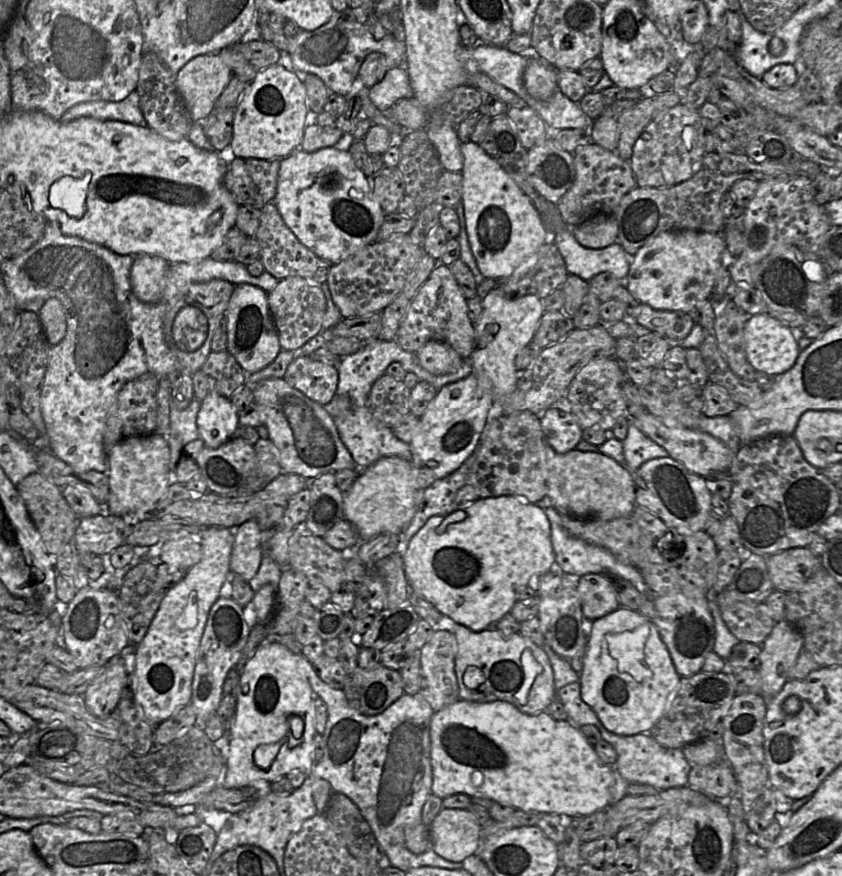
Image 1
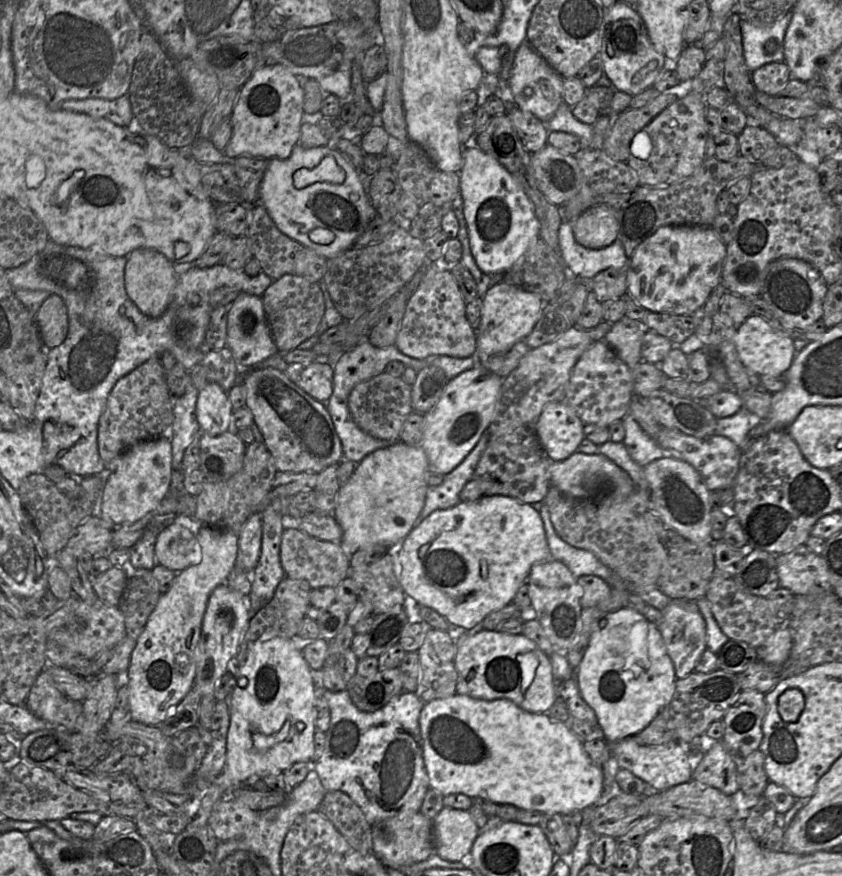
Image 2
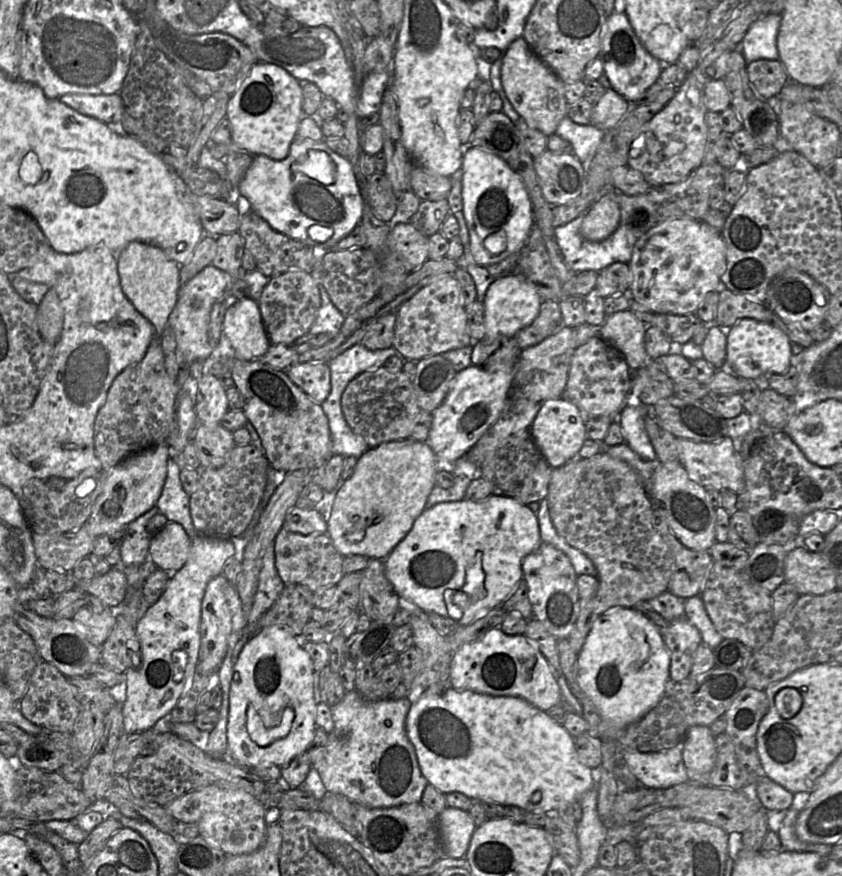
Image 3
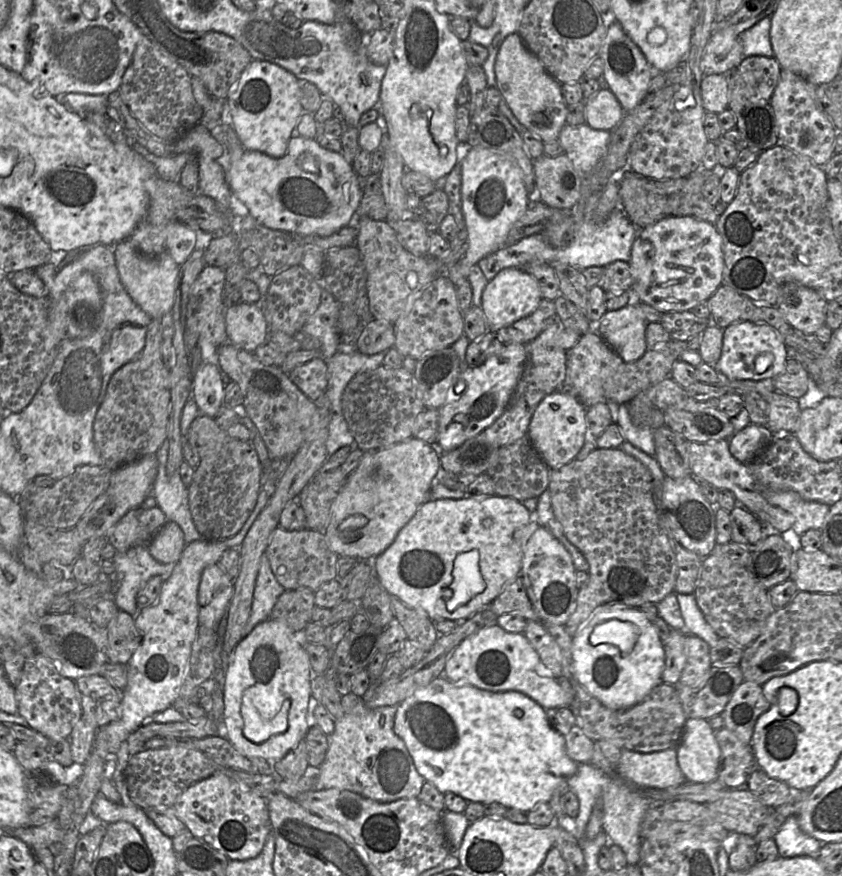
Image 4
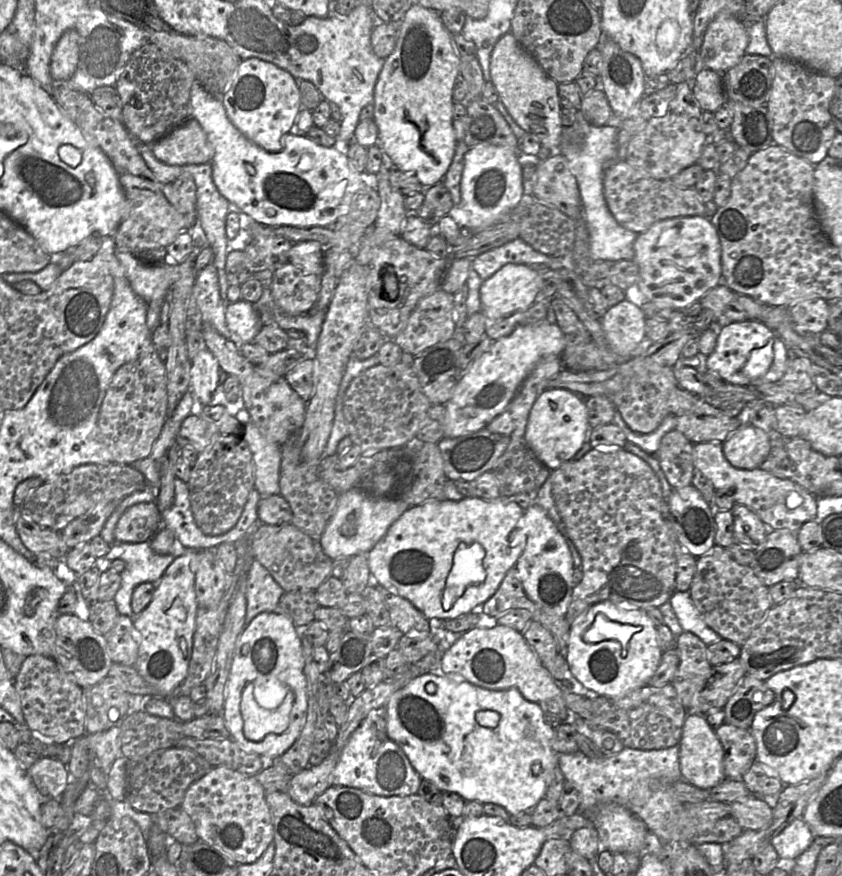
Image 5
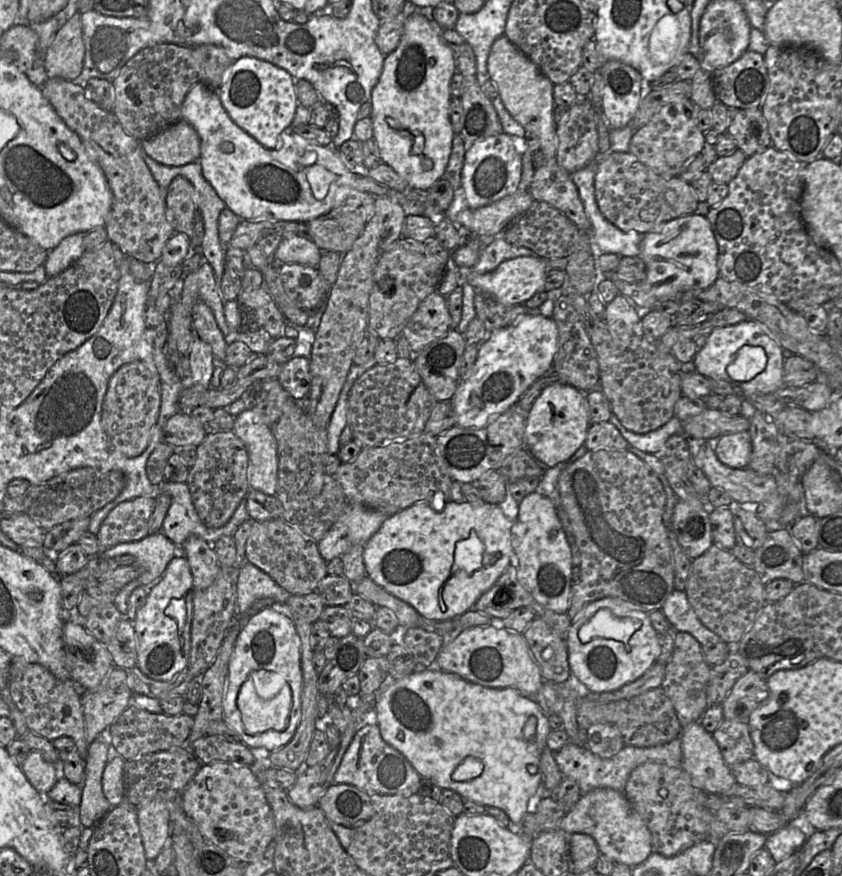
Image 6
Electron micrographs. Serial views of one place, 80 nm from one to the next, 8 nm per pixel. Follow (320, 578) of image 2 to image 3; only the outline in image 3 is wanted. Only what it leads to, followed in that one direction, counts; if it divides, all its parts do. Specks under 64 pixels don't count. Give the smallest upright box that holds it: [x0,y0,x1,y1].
[274,528,345,592]

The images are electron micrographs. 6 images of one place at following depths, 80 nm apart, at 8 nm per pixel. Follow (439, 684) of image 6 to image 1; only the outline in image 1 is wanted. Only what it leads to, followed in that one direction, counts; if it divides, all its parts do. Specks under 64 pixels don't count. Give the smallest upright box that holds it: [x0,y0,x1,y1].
[430,700,613,816]

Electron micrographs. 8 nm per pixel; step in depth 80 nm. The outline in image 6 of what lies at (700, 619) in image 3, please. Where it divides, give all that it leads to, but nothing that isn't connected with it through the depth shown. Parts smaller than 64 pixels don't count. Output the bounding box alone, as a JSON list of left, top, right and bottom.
[661,589,722,645]

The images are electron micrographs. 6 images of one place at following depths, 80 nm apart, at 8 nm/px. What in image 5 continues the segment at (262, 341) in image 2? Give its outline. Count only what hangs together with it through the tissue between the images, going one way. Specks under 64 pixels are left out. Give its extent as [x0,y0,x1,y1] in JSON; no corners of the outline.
[225,299,263,346]

